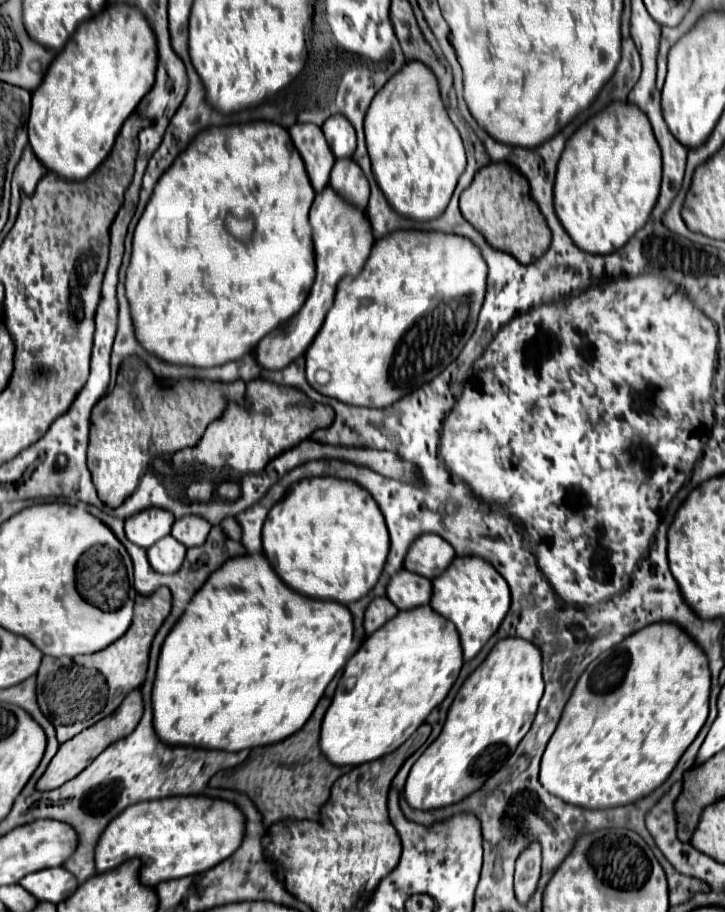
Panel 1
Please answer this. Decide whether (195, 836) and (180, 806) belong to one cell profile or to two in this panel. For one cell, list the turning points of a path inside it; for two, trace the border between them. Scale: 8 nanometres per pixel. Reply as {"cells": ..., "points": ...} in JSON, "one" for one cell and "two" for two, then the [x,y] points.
{"cells":"one","points":[[192,821]]}

